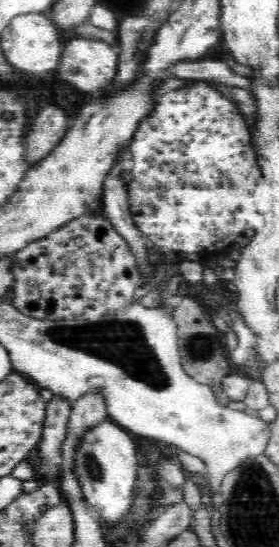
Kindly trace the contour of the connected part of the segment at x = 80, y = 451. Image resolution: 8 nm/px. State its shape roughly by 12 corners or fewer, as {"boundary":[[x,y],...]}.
{"boundary":[[104,419],[75,449],[76,478],[111,527],[131,511],[137,447]]}

